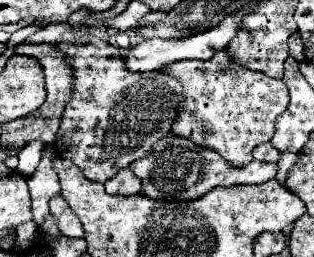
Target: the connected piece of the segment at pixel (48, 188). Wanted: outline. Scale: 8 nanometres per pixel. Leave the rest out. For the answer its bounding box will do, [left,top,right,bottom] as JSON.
[27,154,61,222]

